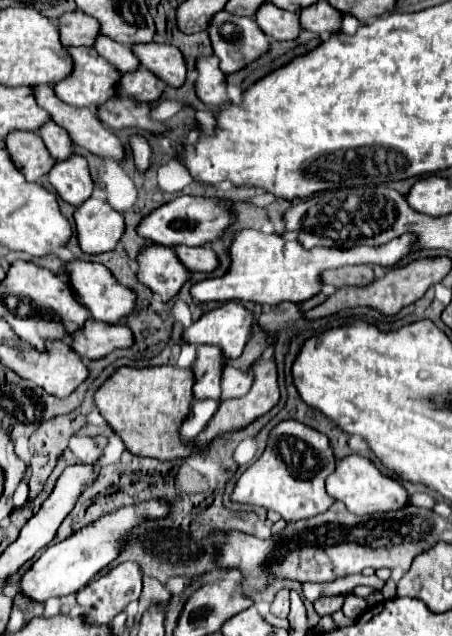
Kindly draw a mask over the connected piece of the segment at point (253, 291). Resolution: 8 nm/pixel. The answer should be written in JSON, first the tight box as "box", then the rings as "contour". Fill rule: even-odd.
{"box":[191,230,413,306],"contour":[[[233,230],[229,256],[231,270],[219,278],[205,278],[191,286],[191,296],[197,302],[255,302],[265,306],[275,306],[279,302],[305,302],[319,292],[319,274],[323,270],[341,268],[349,264],[375,264],[375,266],[395,266],[413,244],[413,236],[405,234],[391,240],[385,246],[369,248],[357,246],[349,250],[341,248],[313,248],[305,250],[297,240],[283,240],[279,234],[263,234],[259,230]]]}

